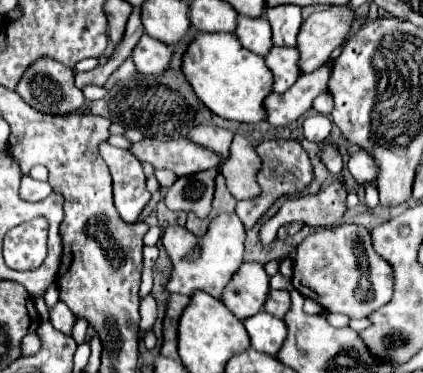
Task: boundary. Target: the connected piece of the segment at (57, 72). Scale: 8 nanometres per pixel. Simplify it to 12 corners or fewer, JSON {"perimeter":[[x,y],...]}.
{"perimeter":[[48,58],[16,92],[38,112],[66,116],[84,104],[74,72]]}

